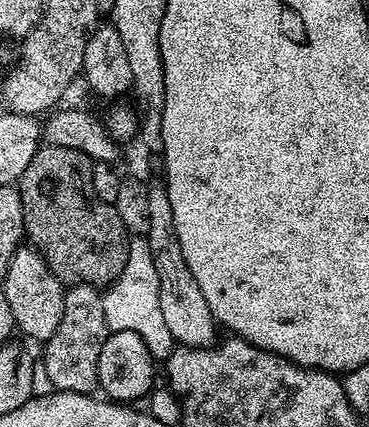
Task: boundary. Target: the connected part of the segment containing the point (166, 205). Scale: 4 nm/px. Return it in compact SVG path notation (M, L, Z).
M165 187L150 188L148 220L150 228L144 239L152 250L152 262L156 262L156 274L160 278L160 311L164 313L164 322L181 347L209 348L216 340L216 321L208 302L204 302L204 293L196 286L196 278L192 278L192 270L188 270L188 262L184 262L184 250L180 250L180 238L176 238L176 226L172 222L172 202L168 202Z

